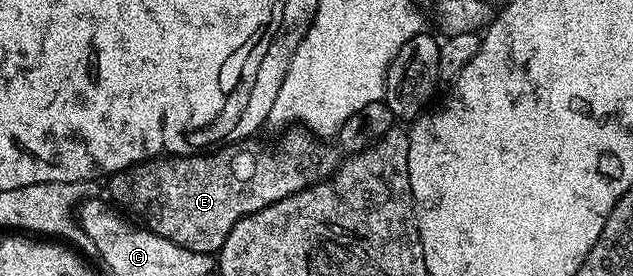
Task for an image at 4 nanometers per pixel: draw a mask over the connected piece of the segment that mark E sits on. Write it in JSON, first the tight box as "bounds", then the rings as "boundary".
{"bounds":[108,129,330,255],"boundary":[[[289,129],[282,135],[285,136],[278,141],[274,151],[246,145],[221,145],[208,153],[169,153],[164,157],[146,159],[143,163],[136,163],[133,167],[126,167],[108,176],[108,198],[118,208],[126,207],[130,216],[138,215],[141,218],[138,220],[150,231],[159,233],[159,237],[167,237],[175,241],[175,245],[183,245],[183,249],[213,255],[221,250],[223,241],[227,241],[227,233],[231,233],[233,226],[243,217],[254,215],[275,201],[283,201],[283,197],[306,191],[314,183],[329,178],[330,168],[313,167],[315,139],[310,132]]]}

